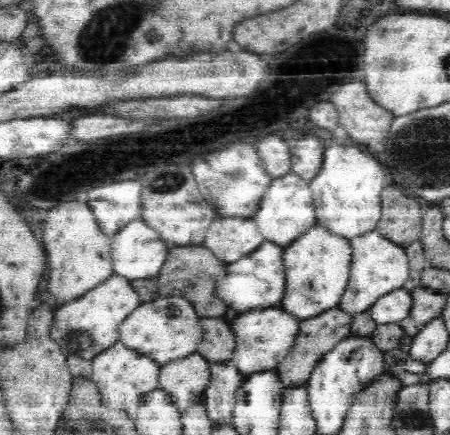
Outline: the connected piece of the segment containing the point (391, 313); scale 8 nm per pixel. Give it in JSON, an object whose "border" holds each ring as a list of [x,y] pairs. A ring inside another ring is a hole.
{"border":[[[400,288],[378,298],[370,308],[370,316],[376,325],[398,323],[410,313],[412,305],[411,292],[406,288]]]}

